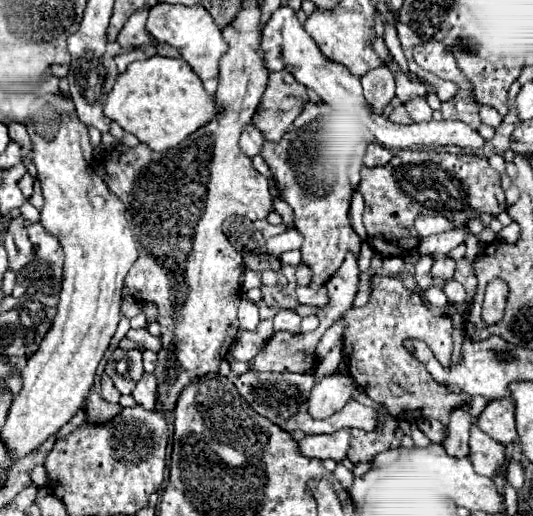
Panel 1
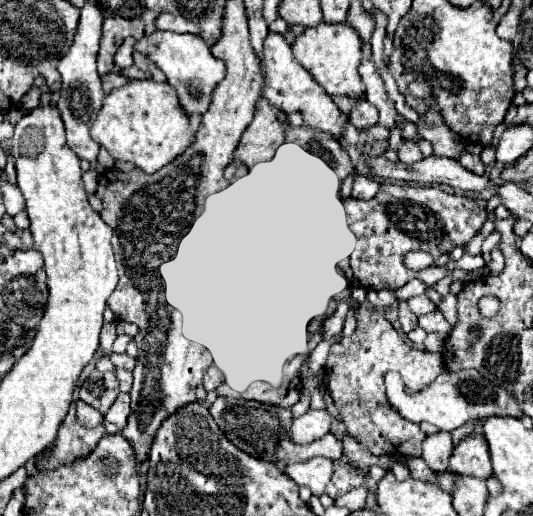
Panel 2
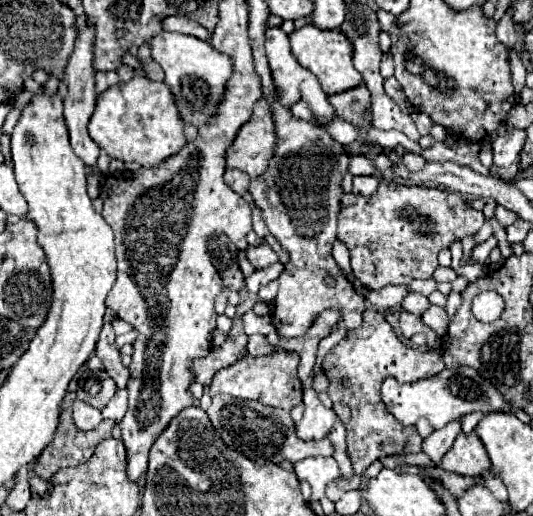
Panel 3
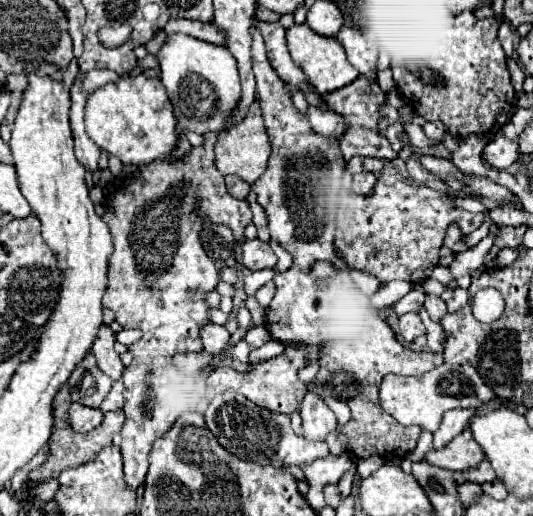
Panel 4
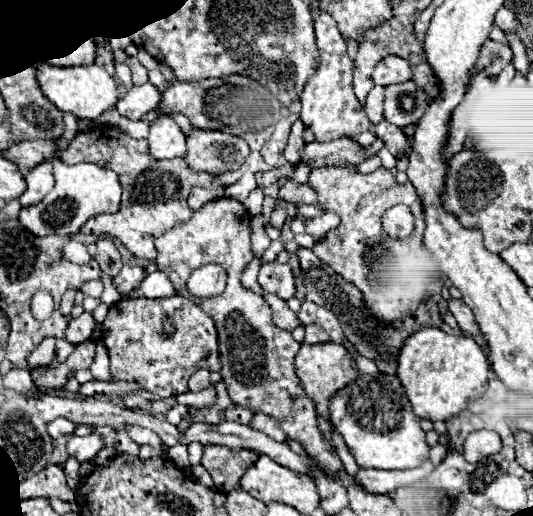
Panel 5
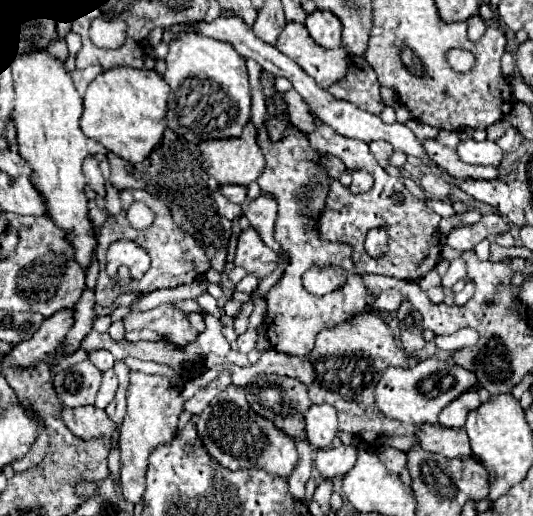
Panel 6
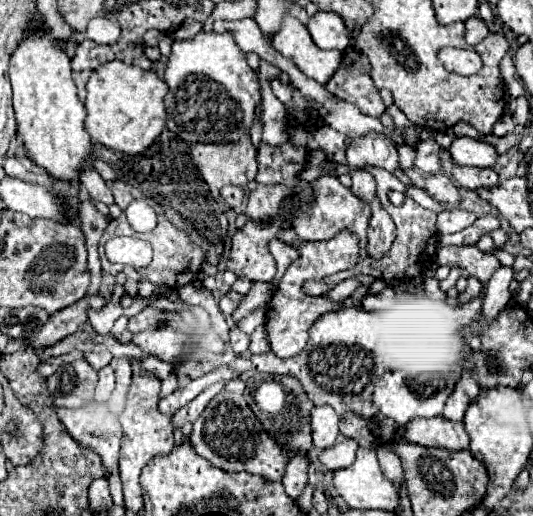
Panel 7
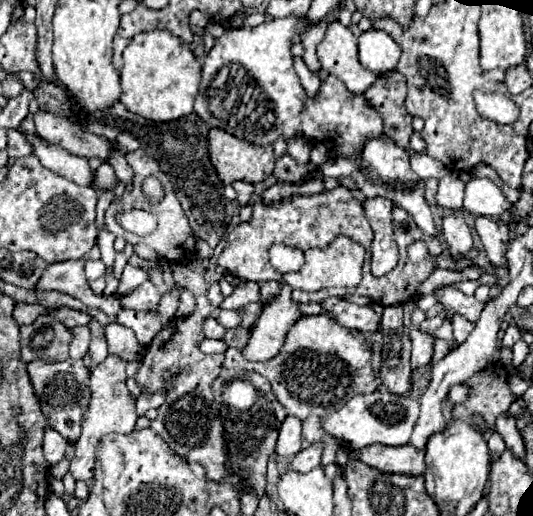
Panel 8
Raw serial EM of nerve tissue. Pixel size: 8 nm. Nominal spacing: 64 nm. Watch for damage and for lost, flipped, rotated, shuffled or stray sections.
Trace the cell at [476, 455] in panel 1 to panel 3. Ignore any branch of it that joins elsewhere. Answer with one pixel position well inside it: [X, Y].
[480, 510]

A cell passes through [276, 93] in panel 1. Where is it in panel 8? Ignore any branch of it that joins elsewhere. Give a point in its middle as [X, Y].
[235, 159]

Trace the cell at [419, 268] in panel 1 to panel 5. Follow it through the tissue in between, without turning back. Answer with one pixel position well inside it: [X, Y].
[109, 261]

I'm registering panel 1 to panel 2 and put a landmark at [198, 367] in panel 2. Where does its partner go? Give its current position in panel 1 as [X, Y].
[218, 340]

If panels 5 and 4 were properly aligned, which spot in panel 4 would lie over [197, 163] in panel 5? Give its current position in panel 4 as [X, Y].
[297, 389]

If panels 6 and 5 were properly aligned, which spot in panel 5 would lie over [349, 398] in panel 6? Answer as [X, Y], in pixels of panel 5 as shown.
[145, 170]

